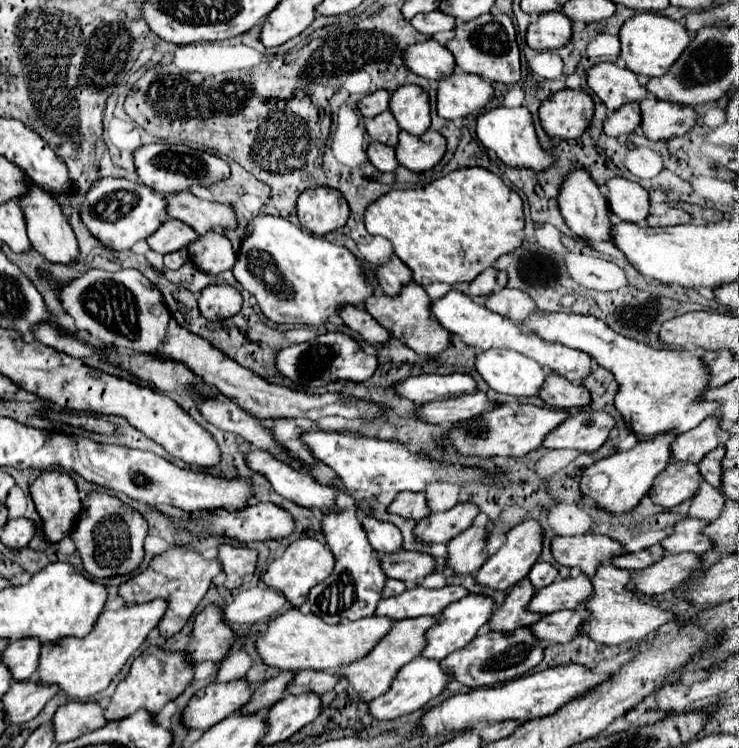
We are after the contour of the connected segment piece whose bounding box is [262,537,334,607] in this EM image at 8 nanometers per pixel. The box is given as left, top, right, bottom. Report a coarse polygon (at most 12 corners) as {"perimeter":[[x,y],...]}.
{"perimeter":[[304,537],[268,565],[262,581],[294,607],[332,573],[328,545]]}

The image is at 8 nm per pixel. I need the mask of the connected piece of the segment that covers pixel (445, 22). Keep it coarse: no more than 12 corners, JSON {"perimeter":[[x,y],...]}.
{"perimeter":[[442,11],[420,13],[412,21],[424,35],[450,33],[456,27],[452,15]]}

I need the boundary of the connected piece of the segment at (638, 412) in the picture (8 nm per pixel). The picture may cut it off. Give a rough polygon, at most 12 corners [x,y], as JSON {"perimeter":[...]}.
{"perimeter":[[592,315],[522,329],[612,371],[638,441],[684,433],[718,409],[698,399],[698,351],[654,349]]}

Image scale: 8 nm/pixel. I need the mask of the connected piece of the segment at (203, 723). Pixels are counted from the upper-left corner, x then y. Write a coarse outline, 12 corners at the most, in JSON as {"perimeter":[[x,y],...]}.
{"perimeter":[[244,679],[210,683],[184,707],[186,729],[208,731],[250,701]]}

